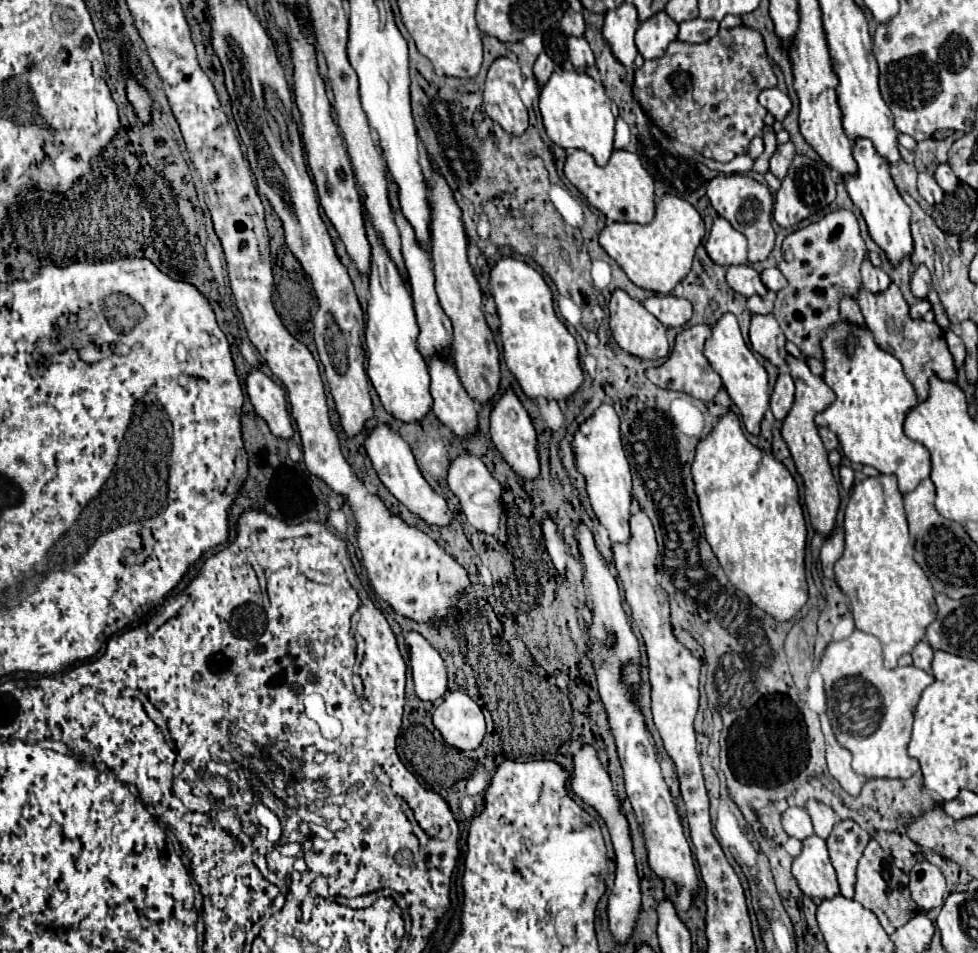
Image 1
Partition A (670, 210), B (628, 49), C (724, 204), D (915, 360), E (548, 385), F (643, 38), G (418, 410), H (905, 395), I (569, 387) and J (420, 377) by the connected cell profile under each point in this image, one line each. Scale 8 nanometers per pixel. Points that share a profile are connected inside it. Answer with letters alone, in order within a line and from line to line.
A
B
C
D
E I
F
G J
H

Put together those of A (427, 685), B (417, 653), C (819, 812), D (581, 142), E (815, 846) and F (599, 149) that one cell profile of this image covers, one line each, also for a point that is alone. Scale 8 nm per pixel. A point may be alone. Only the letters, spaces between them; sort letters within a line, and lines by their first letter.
A B
C
D F
E

